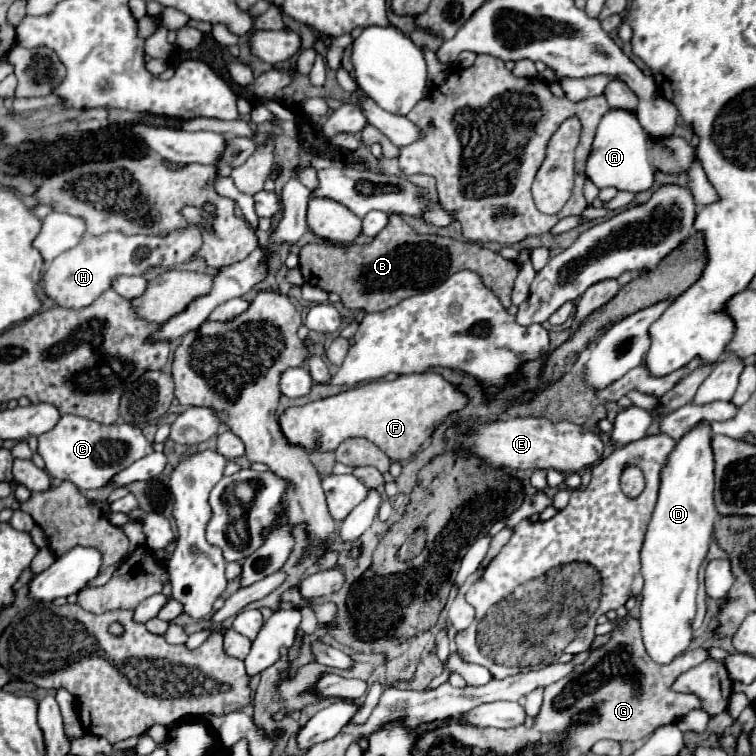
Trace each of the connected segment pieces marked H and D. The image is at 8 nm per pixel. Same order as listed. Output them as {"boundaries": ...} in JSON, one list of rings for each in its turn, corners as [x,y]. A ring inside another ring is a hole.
{"boundaries":[[[[198,228],[178,230],[166,238],[160,236],[124,236],[120,232],[106,232],[102,236],[84,236],[78,246],[66,250],[58,256],[42,278],[42,294],[54,300],[62,308],[84,308],[90,306],[104,290],[110,288],[110,282],[118,274],[140,276],[150,268],[172,268],[186,262],[192,262],[196,250],[200,248],[202,238]]],[[[704,422],[678,440],[662,472],[658,504],[654,508],[640,552],[644,576],[640,600],[642,638],[648,654],[658,664],[672,662],[688,648],[692,640],[690,624],[696,614],[698,570],[708,554],[714,518],[718,516],[712,500],[714,458],[710,438],[710,424]]]]}

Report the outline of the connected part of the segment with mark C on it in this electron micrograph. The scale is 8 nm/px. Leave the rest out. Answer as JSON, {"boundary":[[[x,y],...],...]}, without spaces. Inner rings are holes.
{"boundary":[[[72,414],[62,416],[50,432],[38,436],[38,454],[46,462],[46,472],[58,480],[70,480],[78,488],[102,488],[116,472],[150,452],[152,444],[132,424],[106,426]]]}

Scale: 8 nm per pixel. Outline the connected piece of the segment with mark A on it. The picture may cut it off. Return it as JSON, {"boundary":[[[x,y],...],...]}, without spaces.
{"boundary":[[[610,110],[598,124],[592,152],[586,162],[586,176],[598,186],[608,188],[614,186],[616,190],[628,192],[644,192],[654,186],[654,170],[648,160],[648,144],[646,134],[638,118],[626,110]]]}

